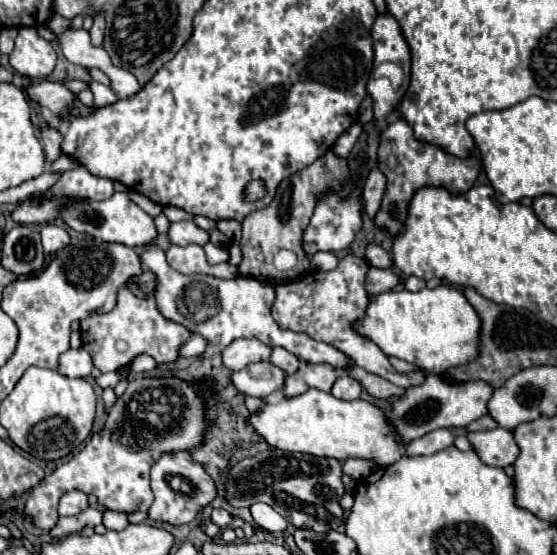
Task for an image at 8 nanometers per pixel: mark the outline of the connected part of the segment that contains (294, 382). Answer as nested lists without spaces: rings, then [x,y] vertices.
[[[302,363],[302,367],[294,375],[286,377],[284,391],[286,391],[288,397],[300,395],[300,393],[308,391],[310,387],[330,393],[336,379],[338,379],[338,371],[332,365],[326,365],[326,363]]]

